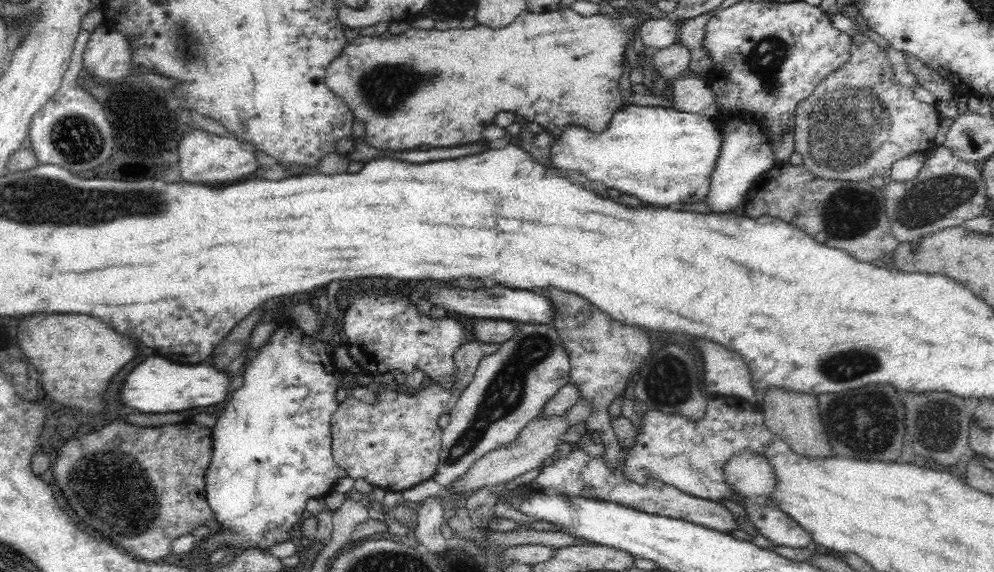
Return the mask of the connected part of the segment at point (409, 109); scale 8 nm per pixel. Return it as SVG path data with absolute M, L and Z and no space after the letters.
M570 7L562 9L550 9L542 12L522 11L514 22L503 28L492 29L483 25L474 28L454 28L450 30L415 30L410 28L398 36L390 36L384 33L378 38L374 36L358 36L354 42L350 41L338 55L329 63L326 69L325 81L329 89L347 102L349 109L358 120L362 120L366 127L365 141L368 146L380 148L380 150L410 150L416 146L434 146L434 148L448 148L448 146L462 146L468 142L480 140L481 132L487 126L493 124L493 118L499 112L511 112L523 116L527 122L536 123L546 128L556 138L568 125L586 127L589 131L601 132L608 126L612 115L625 106L620 90L622 78L622 64L624 64L624 48L628 38L632 36L632 26L642 24L632 16L620 16L614 20L608 20L608 16L602 13L594 16L582 16L574 12Z

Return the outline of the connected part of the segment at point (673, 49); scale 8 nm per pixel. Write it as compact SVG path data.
M681 42L671 44L654 53L653 63L657 73L673 82L686 68L689 68L691 52Z

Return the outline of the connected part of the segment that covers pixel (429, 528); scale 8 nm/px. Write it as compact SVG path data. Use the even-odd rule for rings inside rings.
M430 495L420 502L414 534L431 554L442 554L447 548L447 540L440 533L440 526L448 507L446 501L441 502L441 497L437 495Z

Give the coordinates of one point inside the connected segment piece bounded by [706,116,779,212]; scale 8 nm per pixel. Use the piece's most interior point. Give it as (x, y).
(746, 154)

